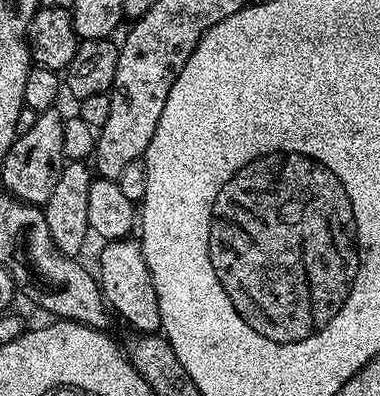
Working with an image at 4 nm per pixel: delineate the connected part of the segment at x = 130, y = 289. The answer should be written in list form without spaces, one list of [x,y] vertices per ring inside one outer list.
[[[135,238],[110,239],[100,251],[100,271],[98,282],[104,295],[104,302],[129,323],[136,333],[156,333],[161,330],[158,293],[146,265],[144,248]]]

